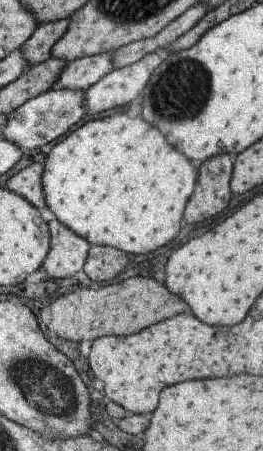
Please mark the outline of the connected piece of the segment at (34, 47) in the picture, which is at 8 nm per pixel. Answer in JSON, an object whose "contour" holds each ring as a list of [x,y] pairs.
{"contour":[[[68,20],[38,23],[32,36],[24,42],[22,58],[30,65],[41,64],[51,58],[50,50],[54,42],[66,32]]]}

